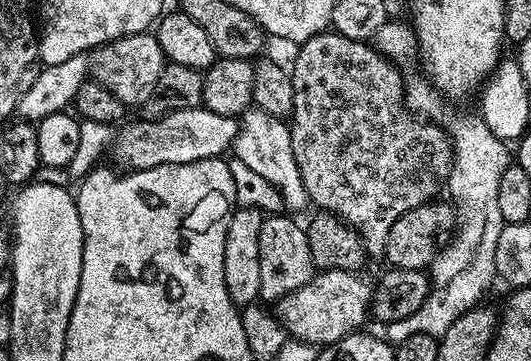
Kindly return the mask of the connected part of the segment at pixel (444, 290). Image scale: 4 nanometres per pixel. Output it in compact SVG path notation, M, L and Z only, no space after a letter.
M386 21L375 33L371 46L383 57L396 64L401 73L405 104L412 115L417 115L445 130L453 145L453 168L449 170L447 187L457 194L455 207L459 212L459 226L455 237L437 252L437 256L427 268L429 292L427 301L419 305L411 317L395 321L384 328L383 335L390 344L396 345L407 341L407 337L431 335L440 337L463 317L472 307L478 306L489 291L489 279L497 279L495 269L495 245L499 233L503 233L505 222L499 210L499 180L503 169L511 165L511 147L504 139L493 135L491 129L480 118L472 119L453 107L448 107L446 96L442 95L423 72L423 59L419 54L417 35L408 22L393 23Z

